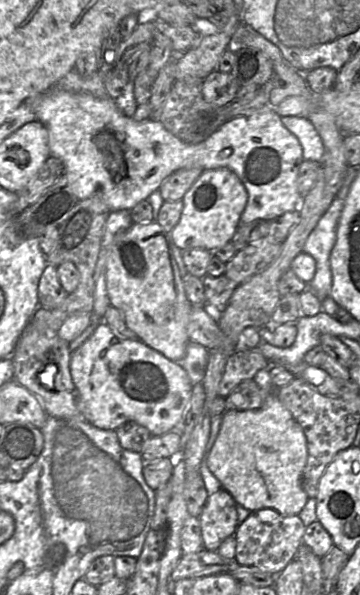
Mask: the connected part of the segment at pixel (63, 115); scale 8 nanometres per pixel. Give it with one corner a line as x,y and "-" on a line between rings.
50,88
27,98
23,103
31,107
36,120
48,130
51,156
62,161
64,175
78,200
98,196
110,211
130,211
159,190
163,181
177,170
227,168
239,177
248,193
241,224
257,219
272,221
289,211
300,212
304,197
298,191
297,177
299,166
304,161
303,149
297,137
283,125
281,116
271,106
265,106
249,116
238,116
227,121
205,141
189,144
167,131
158,120
150,118
136,121
124,115
109,96
95,97
87,93

